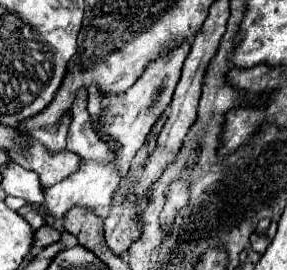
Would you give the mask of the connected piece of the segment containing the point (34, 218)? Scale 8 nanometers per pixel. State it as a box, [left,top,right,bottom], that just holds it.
[19,206,43,230]

